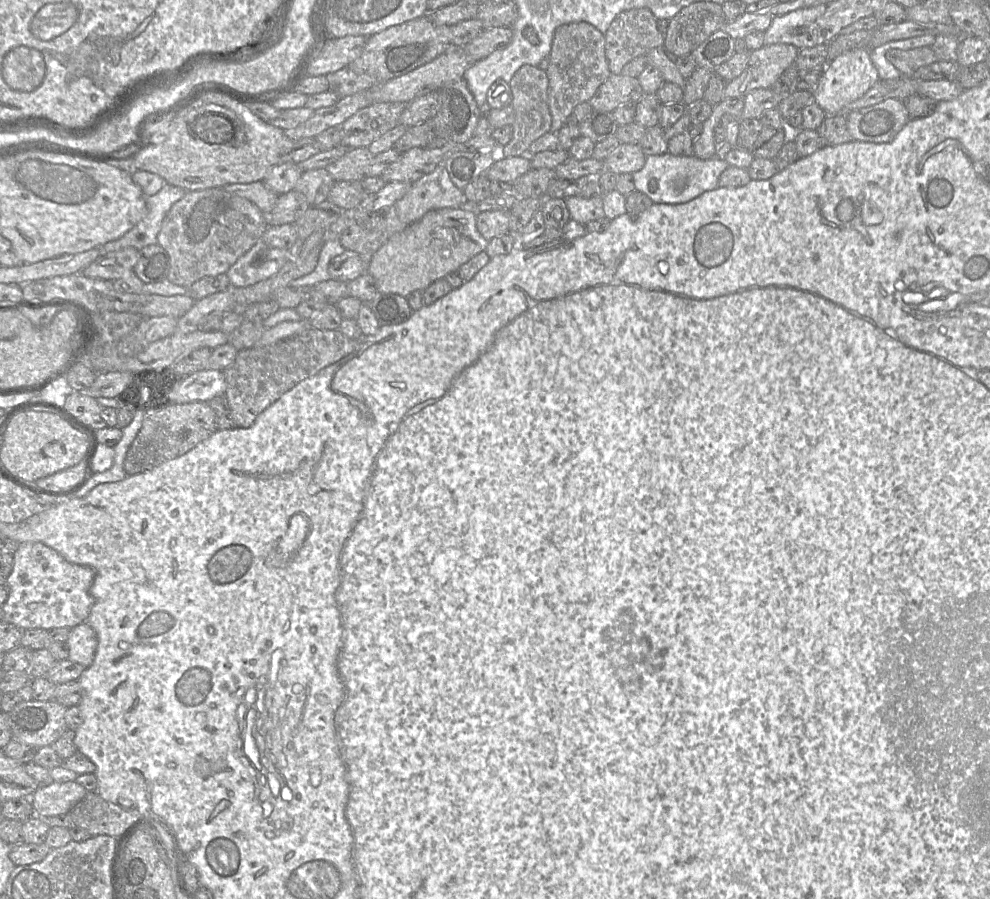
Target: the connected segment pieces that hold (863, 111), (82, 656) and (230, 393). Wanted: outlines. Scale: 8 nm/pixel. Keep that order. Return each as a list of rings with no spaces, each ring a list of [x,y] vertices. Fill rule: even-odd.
[[[897,98],[854,110],[846,118],[853,140],[872,143],[891,142],[910,120],[904,101]]]
[[[83,622],[70,630],[70,636],[66,641],[71,661],[88,668],[95,657],[98,646],[98,638],[95,630]]]
[[[313,327],[304,332],[280,340],[268,346],[253,346],[239,350],[234,362],[222,372],[226,382],[225,396],[228,400],[229,417],[234,421],[235,428],[249,428],[257,417],[276,402],[284,393],[290,391],[301,381],[313,377],[322,369],[342,360],[357,348],[358,340],[353,340],[338,329],[319,330]]]

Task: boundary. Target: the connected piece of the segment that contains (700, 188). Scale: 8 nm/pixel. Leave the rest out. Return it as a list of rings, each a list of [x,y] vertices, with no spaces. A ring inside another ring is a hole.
[[[665,153],[648,156],[644,167],[632,175],[636,191],[646,194],[654,204],[682,204],[718,188],[720,175],[728,167],[728,163],[718,157],[699,159],[694,155]]]

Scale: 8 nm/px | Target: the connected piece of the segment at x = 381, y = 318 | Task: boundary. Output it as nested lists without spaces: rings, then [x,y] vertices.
[[[380,294],[368,304],[379,327],[399,325],[407,321],[413,313],[407,297],[399,294]]]

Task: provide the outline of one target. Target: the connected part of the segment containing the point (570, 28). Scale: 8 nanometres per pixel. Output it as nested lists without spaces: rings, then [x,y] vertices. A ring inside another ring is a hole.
[[[586,21],[560,24],[555,31],[549,65],[545,70],[548,84],[548,101],[552,116],[551,131],[557,133],[567,122],[573,109],[589,101],[599,86],[611,75],[605,53],[605,35]]]

